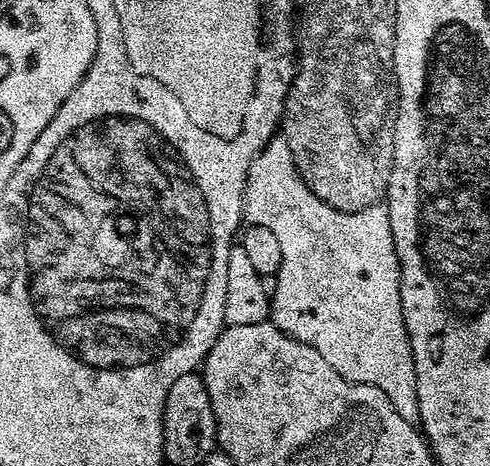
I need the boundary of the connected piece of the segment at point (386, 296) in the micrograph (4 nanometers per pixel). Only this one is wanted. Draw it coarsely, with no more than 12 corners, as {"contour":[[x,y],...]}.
{"contour":[[283,136],[242,218],[282,247],[270,320],[420,416],[384,204],[335,210]]}

